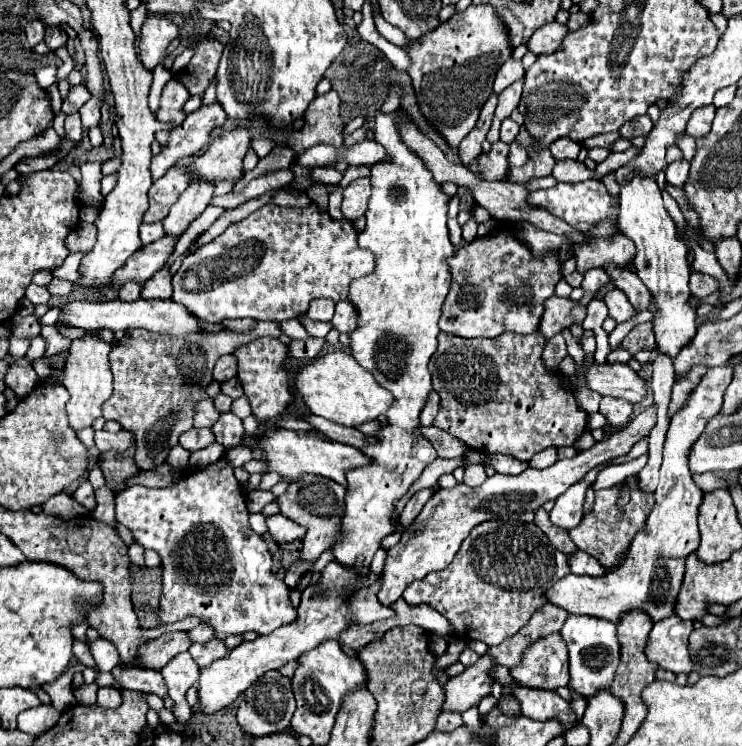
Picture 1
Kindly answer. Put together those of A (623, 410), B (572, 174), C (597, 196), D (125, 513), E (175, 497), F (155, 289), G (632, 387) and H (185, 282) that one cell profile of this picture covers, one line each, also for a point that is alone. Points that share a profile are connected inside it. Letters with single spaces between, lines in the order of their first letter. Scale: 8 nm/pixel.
A
B
C
D E
F
G
H

